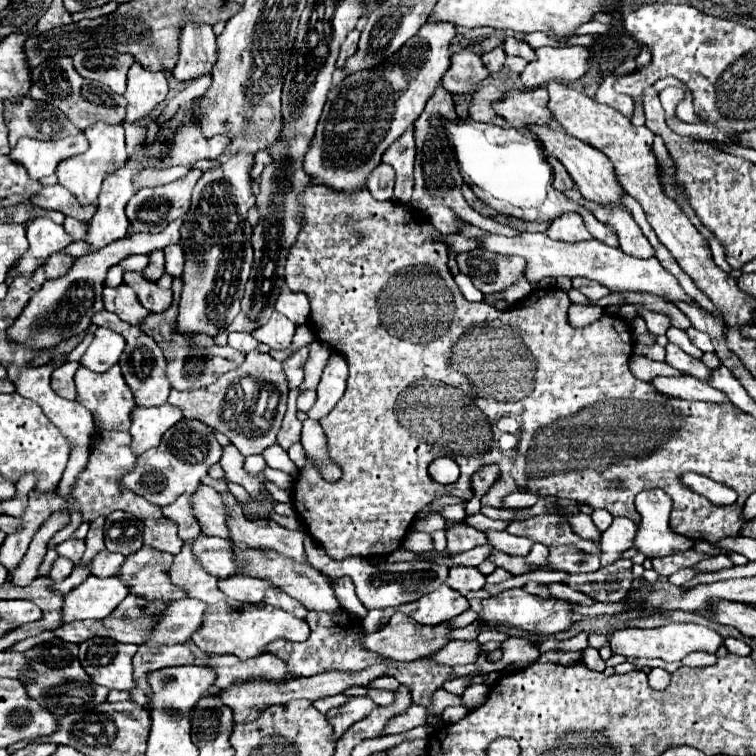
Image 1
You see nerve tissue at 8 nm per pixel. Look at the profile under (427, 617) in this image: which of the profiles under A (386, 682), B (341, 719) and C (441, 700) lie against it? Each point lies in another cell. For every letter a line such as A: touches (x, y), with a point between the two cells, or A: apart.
A: apart
B: apart
C: apart

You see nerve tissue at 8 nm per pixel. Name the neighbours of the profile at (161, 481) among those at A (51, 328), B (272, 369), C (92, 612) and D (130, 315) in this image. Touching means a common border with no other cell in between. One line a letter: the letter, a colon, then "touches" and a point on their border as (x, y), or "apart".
A: apart
B: touches (199, 420)
C: apart
D: apart

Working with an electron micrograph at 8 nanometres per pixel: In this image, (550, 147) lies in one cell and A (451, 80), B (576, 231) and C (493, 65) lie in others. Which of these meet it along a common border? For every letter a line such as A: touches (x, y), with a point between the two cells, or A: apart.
A: apart
B: apart
C: apart

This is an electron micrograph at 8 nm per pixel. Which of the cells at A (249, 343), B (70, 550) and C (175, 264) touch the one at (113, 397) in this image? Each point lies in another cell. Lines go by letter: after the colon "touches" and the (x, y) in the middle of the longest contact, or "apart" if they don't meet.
A: apart
B: apart
C: apart

